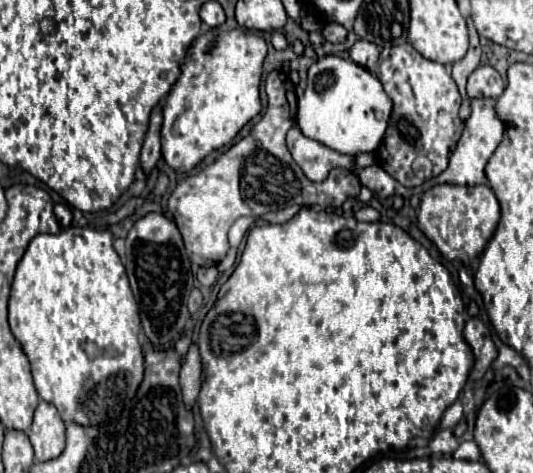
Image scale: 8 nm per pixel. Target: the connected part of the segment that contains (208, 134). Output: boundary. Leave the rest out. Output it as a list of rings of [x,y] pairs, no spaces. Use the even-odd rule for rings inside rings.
[[[204,30],[188,48],[180,76],[162,104],[162,158],[176,172],[190,172],[214,150],[224,148],[260,114],[262,64],[268,54],[264,38],[248,30]]]

